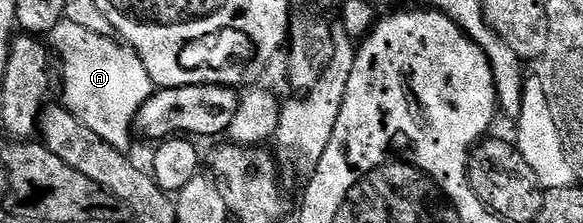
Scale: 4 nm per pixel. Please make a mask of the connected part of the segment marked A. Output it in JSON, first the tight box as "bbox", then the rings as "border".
{"bbox":[48,19,156,151],"border":[[[65,19],[59,21],[48,37],[49,40],[54,40],[52,49],[56,54],[57,64],[58,61],[62,64],[61,104],[65,105],[72,115],[76,115],[76,119],[80,119],[83,125],[88,126],[96,135],[100,135],[104,143],[123,151],[129,150],[130,133],[132,137],[138,113],[156,89],[154,80],[148,75],[137,53],[125,44],[119,43],[114,37],[101,37],[92,31],[87,31],[85,27],[76,27],[76,23]]]}

